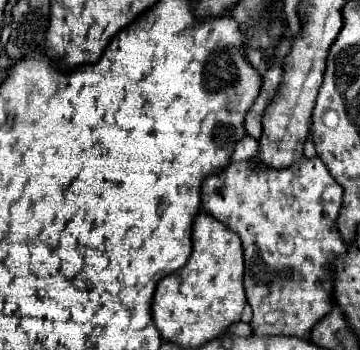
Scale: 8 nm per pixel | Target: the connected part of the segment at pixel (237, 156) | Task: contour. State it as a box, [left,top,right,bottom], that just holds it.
[232,136,258,162]

